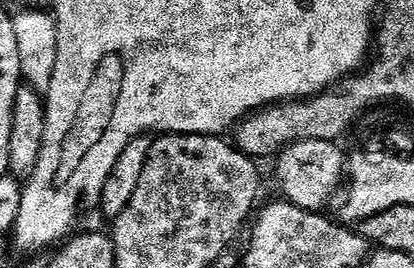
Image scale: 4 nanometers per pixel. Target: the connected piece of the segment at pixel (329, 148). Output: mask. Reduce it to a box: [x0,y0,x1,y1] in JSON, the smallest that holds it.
[276,140,348,213]

